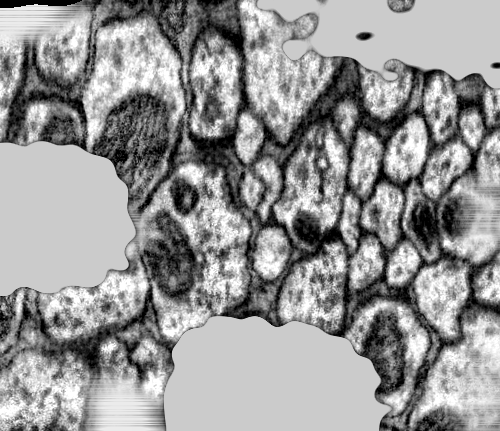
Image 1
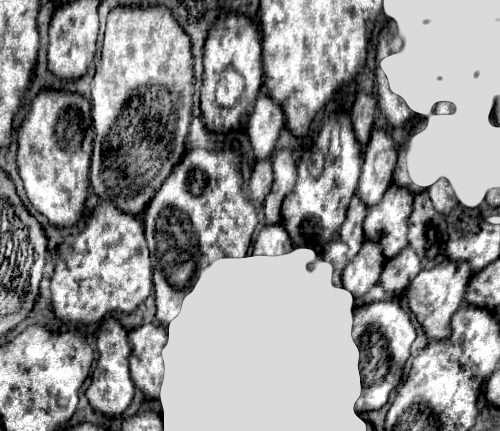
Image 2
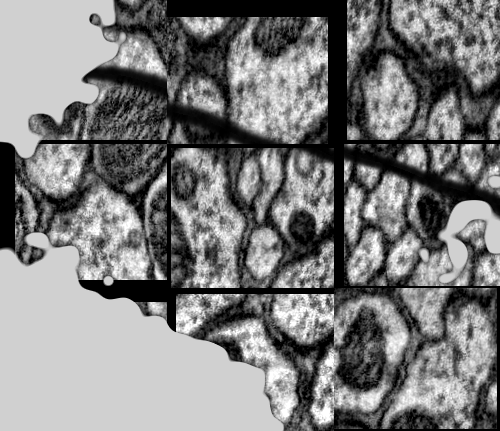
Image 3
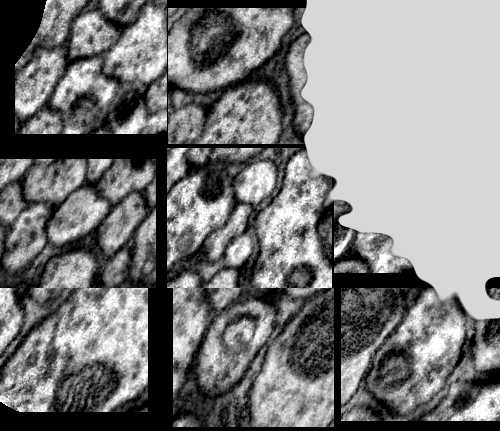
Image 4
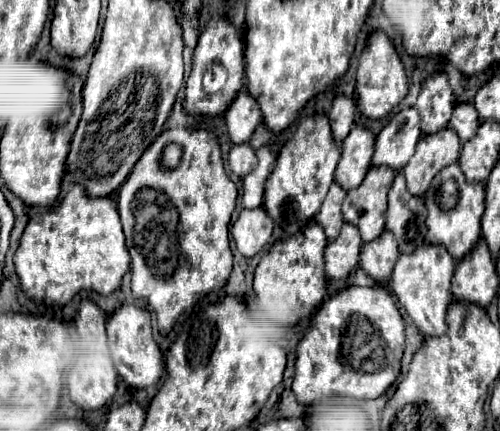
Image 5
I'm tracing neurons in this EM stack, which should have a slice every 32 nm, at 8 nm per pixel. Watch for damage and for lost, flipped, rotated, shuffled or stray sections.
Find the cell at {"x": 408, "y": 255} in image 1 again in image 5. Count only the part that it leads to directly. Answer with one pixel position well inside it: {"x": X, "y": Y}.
{"x": 379, "y": 256}

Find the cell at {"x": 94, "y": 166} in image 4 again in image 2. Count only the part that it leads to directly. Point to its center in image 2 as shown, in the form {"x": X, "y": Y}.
{"x": 427, "y": 228}

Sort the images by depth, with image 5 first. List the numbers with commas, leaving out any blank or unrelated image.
5, 4, 2, 3, 1

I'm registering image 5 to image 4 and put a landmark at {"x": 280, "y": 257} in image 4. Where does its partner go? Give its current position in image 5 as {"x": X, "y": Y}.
{"x": 198, "y": 165}

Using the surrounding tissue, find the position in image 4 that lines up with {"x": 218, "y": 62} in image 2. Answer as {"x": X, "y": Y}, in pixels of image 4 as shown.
{"x": 236, "y": 359}

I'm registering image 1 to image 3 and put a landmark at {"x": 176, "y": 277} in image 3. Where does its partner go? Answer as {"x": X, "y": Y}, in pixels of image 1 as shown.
{"x": 185, "y": 284}

